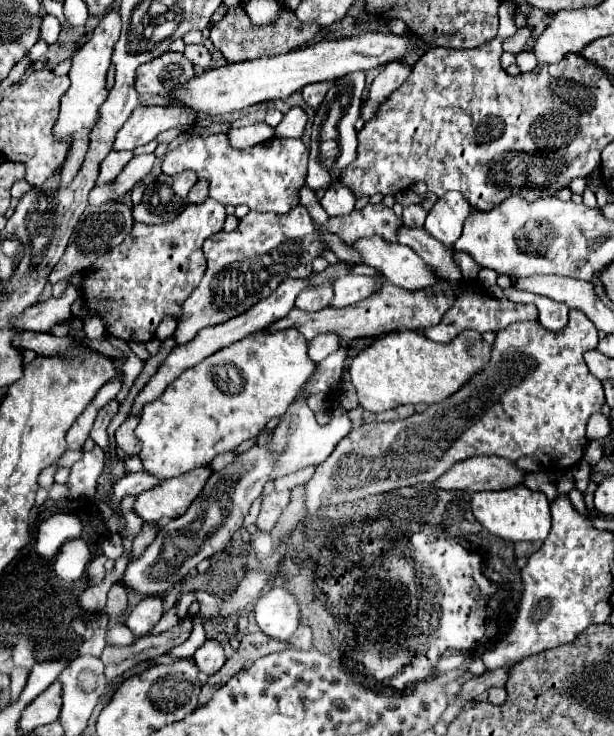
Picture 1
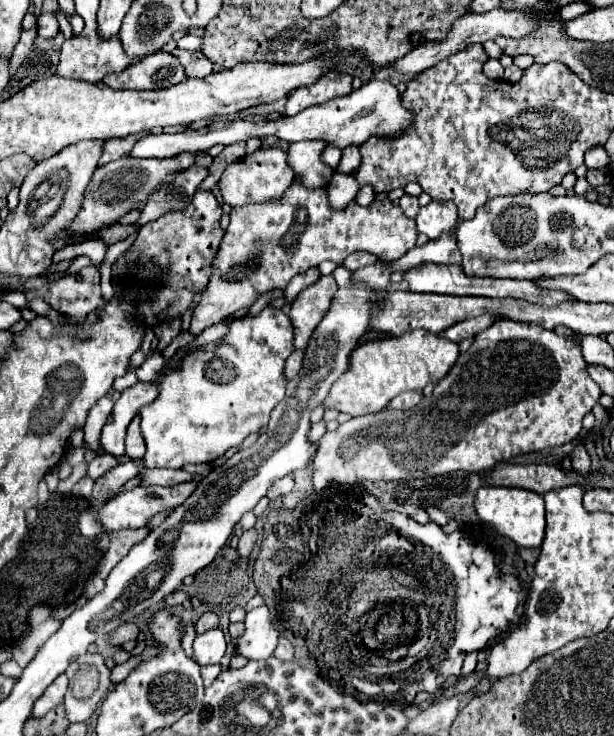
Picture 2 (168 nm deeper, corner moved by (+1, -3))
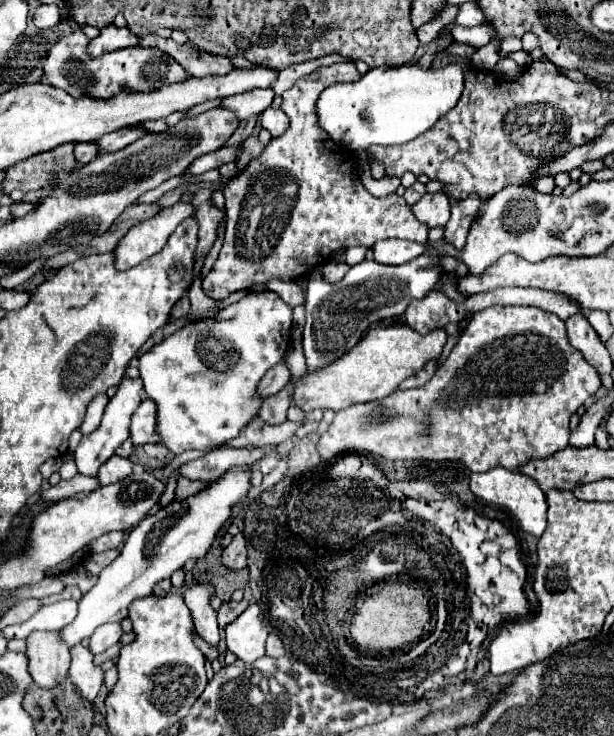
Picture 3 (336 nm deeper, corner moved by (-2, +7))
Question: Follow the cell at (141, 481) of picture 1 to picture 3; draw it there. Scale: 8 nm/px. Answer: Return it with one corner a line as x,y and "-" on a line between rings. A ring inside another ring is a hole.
267,444
267,446
257,446
257,448
215,448
209,450
205,456
191,460
187,464
181,466
179,474
187,476
191,480
217,480
221,478
221,474
225,474
225,470
233,468
233,466
249,466
255,464
257,460
261,460
263,456
277,452
277,444

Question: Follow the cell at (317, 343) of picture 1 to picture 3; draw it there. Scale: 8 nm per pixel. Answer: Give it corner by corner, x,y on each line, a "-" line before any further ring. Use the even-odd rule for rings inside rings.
279,362
277,366
273,366
273,370
269,370
265,374
265,378
261,378
261,382
257,386
257,394
261,394
261,398
273,396
289,382
289,378
291,378
291,374
289,374
287,366
283,362

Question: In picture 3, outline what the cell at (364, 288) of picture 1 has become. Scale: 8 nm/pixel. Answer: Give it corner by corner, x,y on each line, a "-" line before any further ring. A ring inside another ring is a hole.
381,240
377,242
377,246
373,246
373,252
375,260
381,264
401,264
427,252
427,246
405,240

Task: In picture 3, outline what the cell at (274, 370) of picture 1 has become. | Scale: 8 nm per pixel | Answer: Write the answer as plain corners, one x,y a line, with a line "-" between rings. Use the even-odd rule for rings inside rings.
271,290
253,292
239,302
219,310
215,318
205,318
185,324
181,330
155,344
149,352
139,356
139,372
145,392
157,404
157,432
175,456
185,450
213,450
235,438
241,428
259,414
261,398
255,388
269,368
283,360
291,340
293,310

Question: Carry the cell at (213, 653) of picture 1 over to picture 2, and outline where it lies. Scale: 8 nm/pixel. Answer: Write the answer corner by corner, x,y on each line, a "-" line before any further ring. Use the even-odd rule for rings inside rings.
208,630
194,640
194,660
200,666
218,664
226,652
226,640
222,630

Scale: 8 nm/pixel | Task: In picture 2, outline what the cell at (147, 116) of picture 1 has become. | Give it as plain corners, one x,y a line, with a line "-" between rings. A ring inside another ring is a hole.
146,132
130,134
130,136
126,136
126,138
112,138
112,140
106,140
100,166
102,166
102,164
108,164
108,162
112,162
112,160
120,160
120,158
130,156
130,148
132,148
134,142
138,142
142,136
146,136

